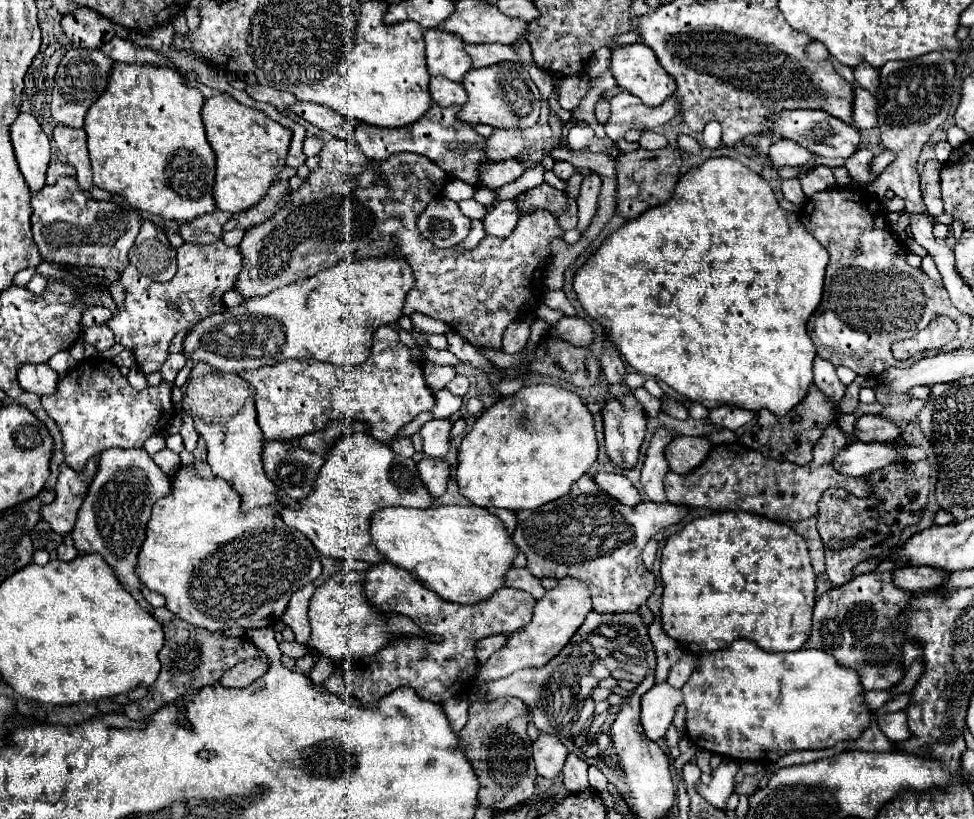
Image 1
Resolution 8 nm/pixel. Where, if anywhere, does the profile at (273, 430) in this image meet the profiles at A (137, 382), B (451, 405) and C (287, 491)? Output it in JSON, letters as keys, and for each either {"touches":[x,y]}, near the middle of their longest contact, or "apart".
{"A":"apart","B":{"touches":[434,401]},"C":{"touches":[280,440]}}

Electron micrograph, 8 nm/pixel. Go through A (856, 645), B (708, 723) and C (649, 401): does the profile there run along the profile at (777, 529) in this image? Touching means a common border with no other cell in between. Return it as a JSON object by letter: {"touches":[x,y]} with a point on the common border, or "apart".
{"A":{"touches":[811,622]},"B":{"touches":[754,642]},"C":"apart"}

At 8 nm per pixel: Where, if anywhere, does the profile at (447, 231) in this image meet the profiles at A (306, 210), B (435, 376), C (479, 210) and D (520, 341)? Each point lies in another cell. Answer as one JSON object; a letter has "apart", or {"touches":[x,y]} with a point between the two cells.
{"A":{"touches":[424,235]},"B":"apart","C":{"touches":[463,212]},"D":"apart"}

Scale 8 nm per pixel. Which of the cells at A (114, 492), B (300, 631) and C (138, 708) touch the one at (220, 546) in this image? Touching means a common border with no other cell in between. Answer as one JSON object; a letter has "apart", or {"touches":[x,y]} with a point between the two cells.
{"A":{"touches":[146,529]},"B":{"touches":[291,596]},"C":{"touches":[198,626]}}

